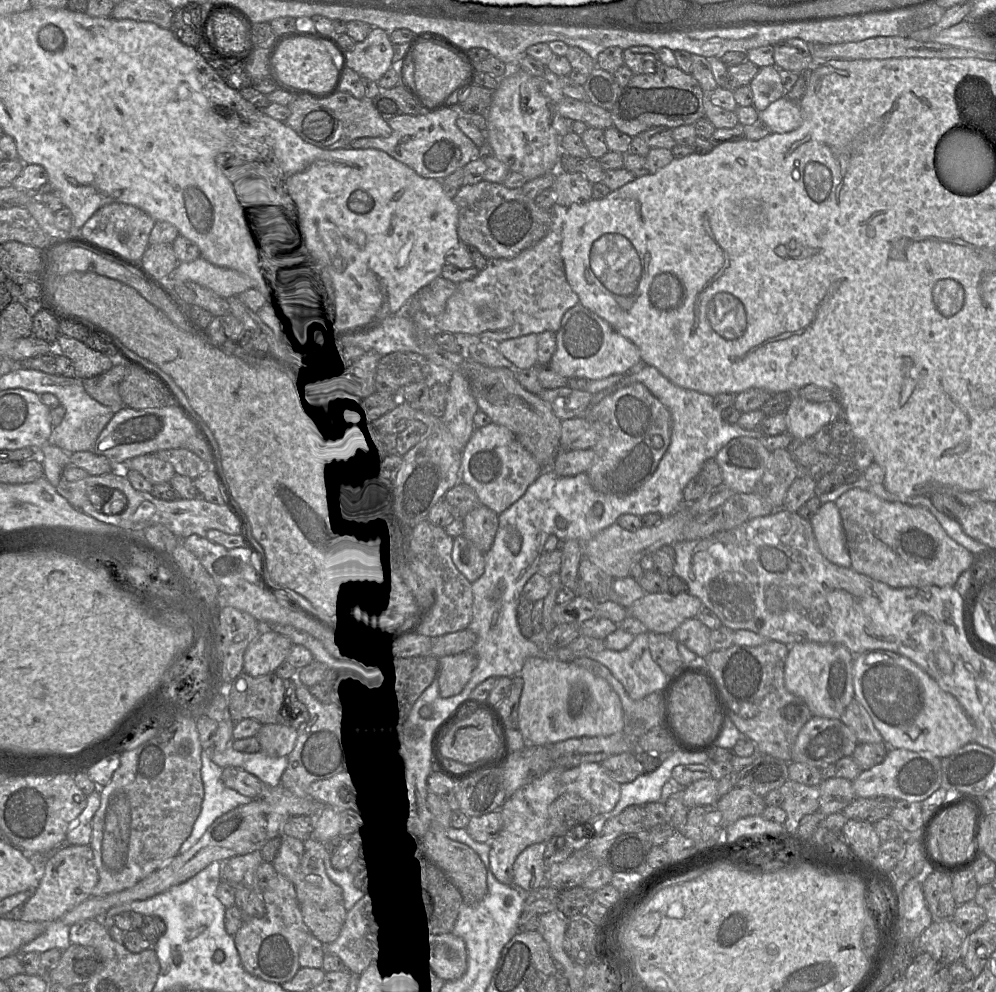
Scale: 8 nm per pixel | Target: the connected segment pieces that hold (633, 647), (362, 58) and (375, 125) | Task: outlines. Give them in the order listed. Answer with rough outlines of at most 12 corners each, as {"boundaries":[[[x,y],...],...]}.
{"boundaries":[[[647,632],[625,649],[592,659],[607,667],[633,700],[663,688]],[[372,28],[348,57],[357,74],[378,82],[393,67],[389,34]],[[299,94],[284,123],[326,150],[392,133],[371,100]]]}

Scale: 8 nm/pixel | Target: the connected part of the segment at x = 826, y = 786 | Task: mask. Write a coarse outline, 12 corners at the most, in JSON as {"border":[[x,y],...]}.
{"border":[[822,780],[818,811],[840,812],[856,798],[852,781]]}

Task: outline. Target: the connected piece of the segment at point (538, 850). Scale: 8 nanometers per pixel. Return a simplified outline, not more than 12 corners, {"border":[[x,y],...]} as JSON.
{"border":[[546,842],[531,844],[517,856],[514,887],[531,892],[545,883]]}

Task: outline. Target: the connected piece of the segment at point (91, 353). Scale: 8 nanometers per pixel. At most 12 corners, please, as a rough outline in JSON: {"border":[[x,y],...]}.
{"border":[[60,333],[51,344],[70,360],[81,380],[117,361],[83,341]]}

